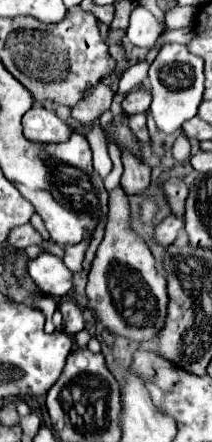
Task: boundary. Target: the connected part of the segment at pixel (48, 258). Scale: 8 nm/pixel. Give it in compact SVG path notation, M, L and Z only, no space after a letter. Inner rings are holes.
M39 253L37 259L29 261L29 277L49 297L63 297L73 285L73 273L65 267L63 259L49 253Z

